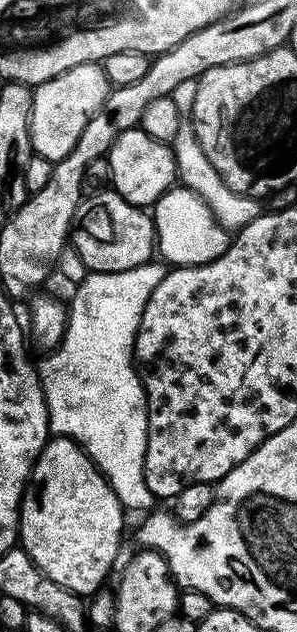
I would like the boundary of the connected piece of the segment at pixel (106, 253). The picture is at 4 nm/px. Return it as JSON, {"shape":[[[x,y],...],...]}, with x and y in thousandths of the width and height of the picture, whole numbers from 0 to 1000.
{"shape":[[[354,297],[283,312],[249,339],[239,386],[296,429],[394,430],[481,421],[529,392],[519,347],[478,329],[434,323],[380,297]]]}

